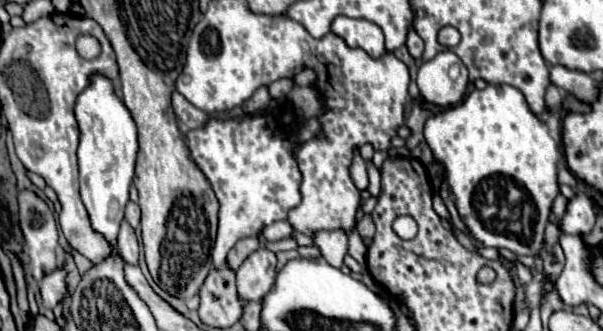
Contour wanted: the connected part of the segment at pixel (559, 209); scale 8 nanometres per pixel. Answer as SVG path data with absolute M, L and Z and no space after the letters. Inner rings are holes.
M558 195L553 203L552 212L556 216L555 224L560 227L560 220L566 211L568 200L563 195Z

